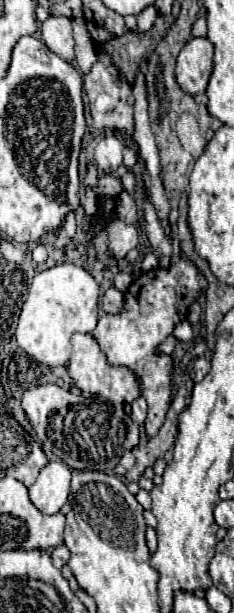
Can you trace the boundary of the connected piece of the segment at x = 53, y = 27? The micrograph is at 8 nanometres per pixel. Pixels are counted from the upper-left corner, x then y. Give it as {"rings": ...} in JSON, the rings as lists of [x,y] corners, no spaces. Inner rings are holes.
{"rings":[[[49,17],[41,23],[41,37],[45,45],[57,53],[63,61],[71,63],[75,59],[75,41],[71,33],[71,19],[67,17]]]}

